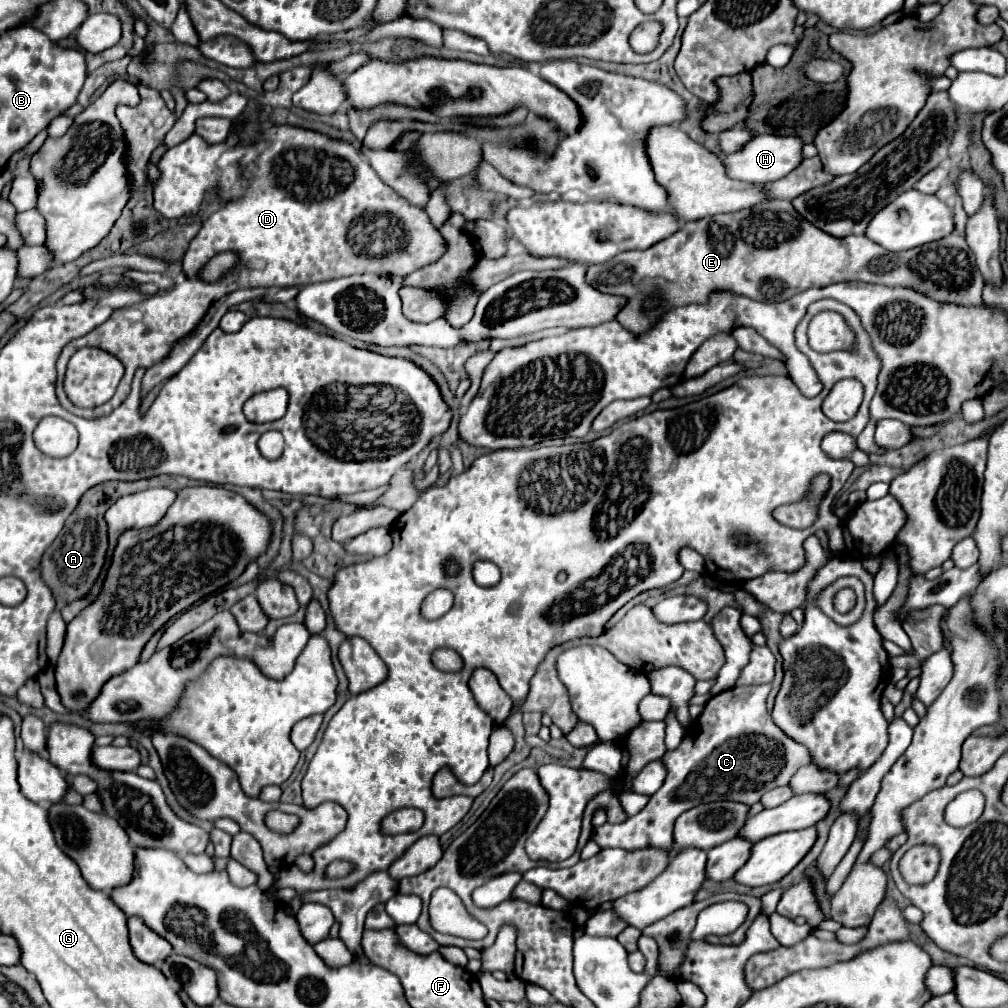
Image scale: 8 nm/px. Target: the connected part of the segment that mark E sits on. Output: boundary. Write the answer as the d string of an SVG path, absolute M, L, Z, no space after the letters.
M774 200L732 214L716 214L696 222L686 222L680 232L660 240L648 250L622 252L608 262L590 264L586 270L586 282L598 292L624 298L640 298L644 290L652 290L652 284L662 292L672 286L688 298L688 304L708 302L712 292L732 292L750 300L776 304L790 300L804 290L824 288L846 280L912 286L928 296L936 296L936 300L956 304L982 302L978 296L982 288L966 286L962 266L948 264L948 268L944 266L944 272L940 268L926 268L926 262L922 262L926 250L928 248L892 252L890 262L890 252L866 236L834 238L804 220L794 210L792 202Z

